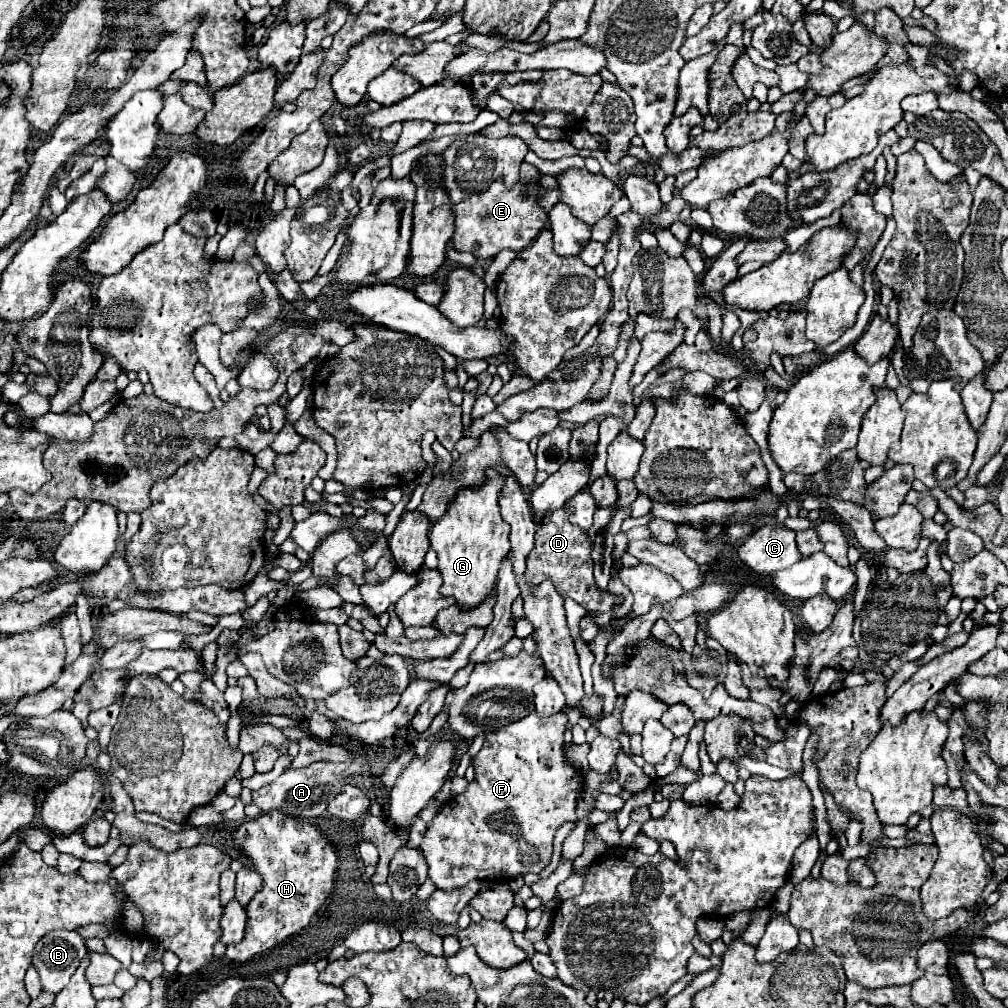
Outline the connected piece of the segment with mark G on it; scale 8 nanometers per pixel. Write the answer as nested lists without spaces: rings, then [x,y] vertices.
[[[493,467],[485,469],[485,483],[477,489],[459,489],[449,501],[447,511],[439,517],[431,531],[429,541],[437,551],[443,585],[441,593],[445,597],[455,597],[461,607],[475,607],[479,601],[493,593],[497,571],[509,549],[509,529],[499,511],[499,493],[505,485],[505,477]]]

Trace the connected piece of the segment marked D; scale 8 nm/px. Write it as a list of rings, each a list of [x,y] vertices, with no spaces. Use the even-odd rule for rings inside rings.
[[[567,509],[551,511],[547,513],[547,517],[541,521],[541,527],[537,529],[535,549],[531,551],[531,557],[527,559],[527,575],[535,583],[543,581],[545,577],[551,577],[551,581],[555,583],[555,589],[561,595],[575,599],[587,611],[605,613],[615,603],[621,603],[623,597],[603,593],[597,589],[595,579],[593,579],[593,559],[589,553],[589,545],[591,541],[587,539],[587,533],[567,521]]]

